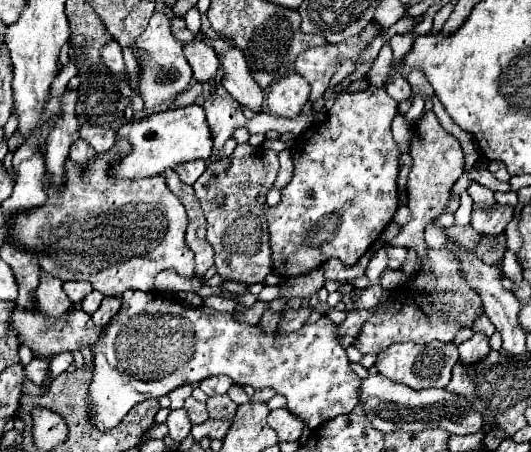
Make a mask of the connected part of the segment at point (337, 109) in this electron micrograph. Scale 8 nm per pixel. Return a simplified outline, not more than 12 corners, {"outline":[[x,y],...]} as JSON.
{"outline":[[340,93],[264,207],[272,265],[354,265],[398,209],[398,103]]}

